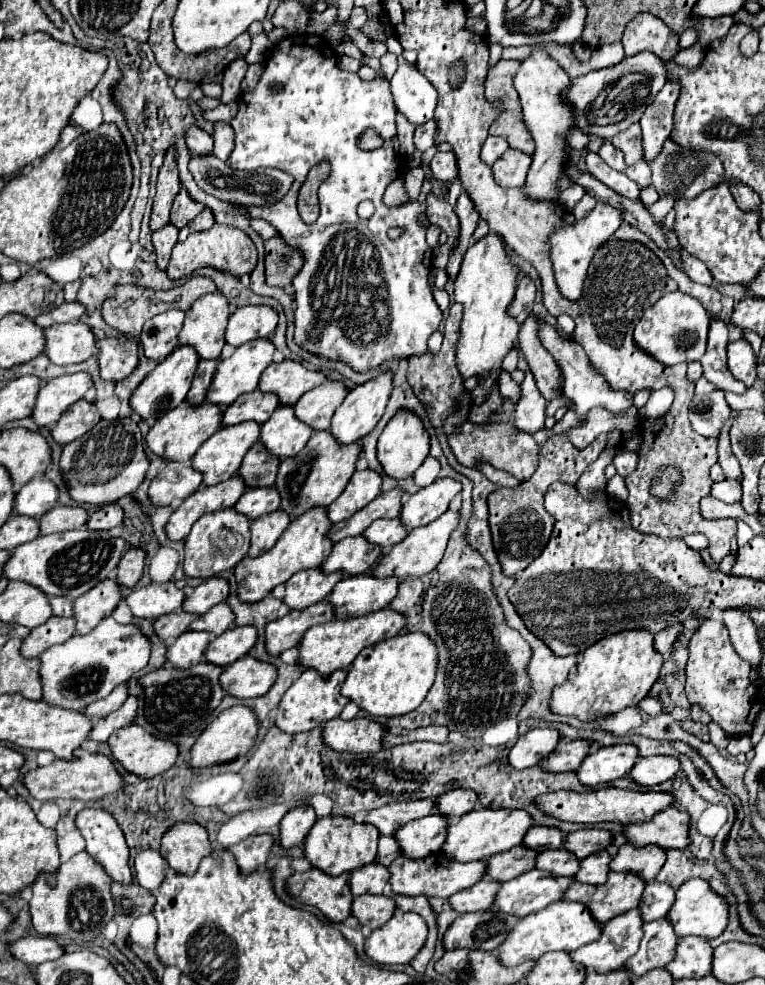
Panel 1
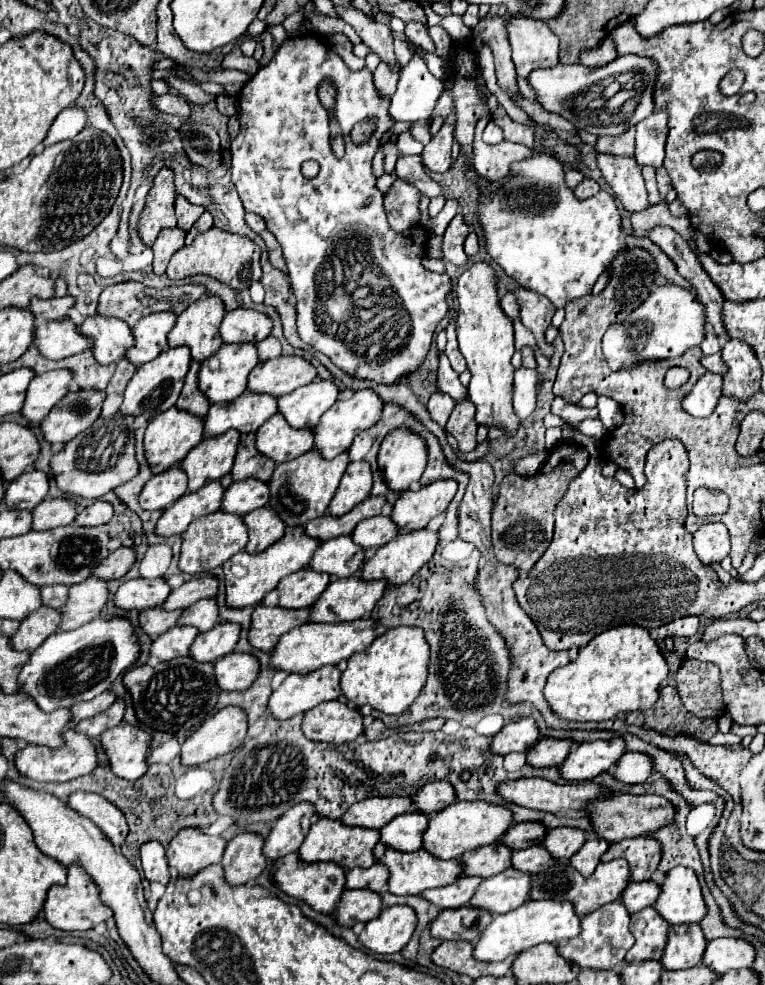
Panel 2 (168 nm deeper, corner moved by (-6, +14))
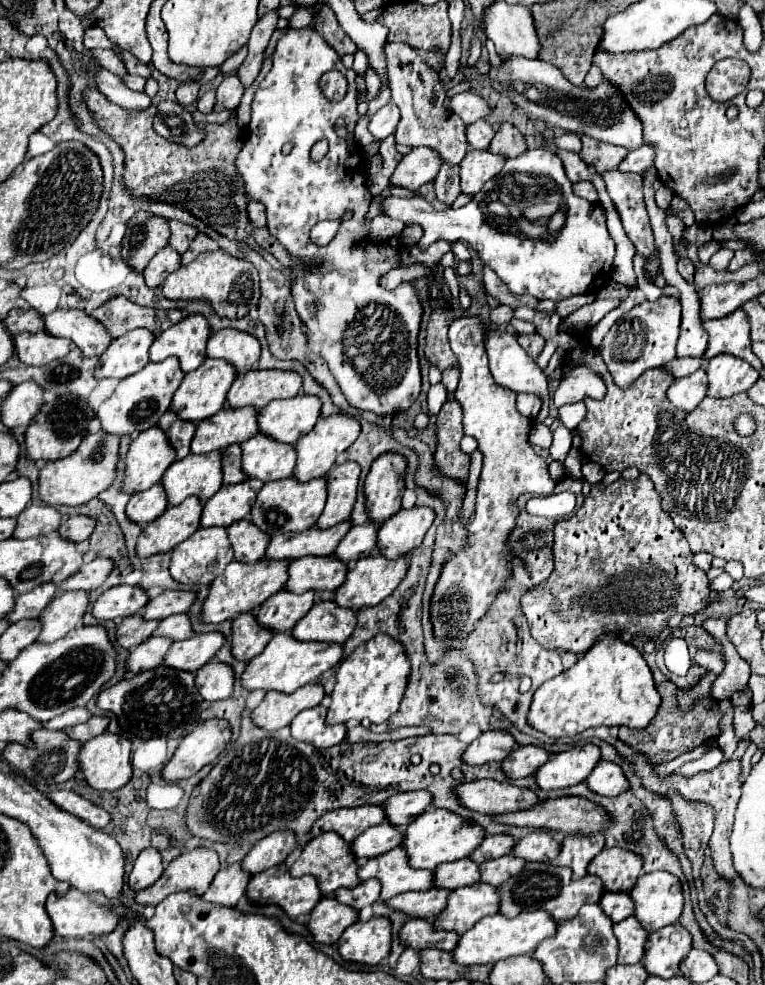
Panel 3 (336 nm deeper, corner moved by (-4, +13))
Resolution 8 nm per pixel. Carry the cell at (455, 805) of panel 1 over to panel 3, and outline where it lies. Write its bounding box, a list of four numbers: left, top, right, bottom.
[382,789,432,829]

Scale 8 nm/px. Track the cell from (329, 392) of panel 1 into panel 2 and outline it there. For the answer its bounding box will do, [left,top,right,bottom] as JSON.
[278,380,338,428]

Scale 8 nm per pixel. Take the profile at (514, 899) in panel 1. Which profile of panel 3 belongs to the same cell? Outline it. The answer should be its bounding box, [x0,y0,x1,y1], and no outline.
[434,883,498,935]

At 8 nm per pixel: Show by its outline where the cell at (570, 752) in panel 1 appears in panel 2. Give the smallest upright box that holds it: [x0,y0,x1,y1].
[526,738,572,768]

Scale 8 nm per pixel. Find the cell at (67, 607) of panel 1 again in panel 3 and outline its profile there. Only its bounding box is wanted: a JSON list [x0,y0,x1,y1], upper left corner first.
[8,585,58,623]

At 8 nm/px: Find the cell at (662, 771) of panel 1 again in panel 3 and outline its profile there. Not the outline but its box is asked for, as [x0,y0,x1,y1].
[586,761,630,795]

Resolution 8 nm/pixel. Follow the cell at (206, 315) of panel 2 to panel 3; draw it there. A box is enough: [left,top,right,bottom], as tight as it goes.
[150,313,212,373]

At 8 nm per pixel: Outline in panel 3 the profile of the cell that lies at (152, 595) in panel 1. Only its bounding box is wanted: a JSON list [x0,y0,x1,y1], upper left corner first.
[92,585,148,619]

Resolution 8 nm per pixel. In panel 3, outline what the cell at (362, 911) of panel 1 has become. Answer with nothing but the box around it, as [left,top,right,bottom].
[306,897,358,943]

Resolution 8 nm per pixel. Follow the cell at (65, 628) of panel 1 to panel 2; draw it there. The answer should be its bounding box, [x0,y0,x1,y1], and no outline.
[10,608,60,650]

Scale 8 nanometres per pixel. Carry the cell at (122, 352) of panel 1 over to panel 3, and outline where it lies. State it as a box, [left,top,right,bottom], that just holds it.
[44,309,112,357]

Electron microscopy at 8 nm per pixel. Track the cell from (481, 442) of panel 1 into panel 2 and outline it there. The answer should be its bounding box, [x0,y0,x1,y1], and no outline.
[446,398,476,452]

